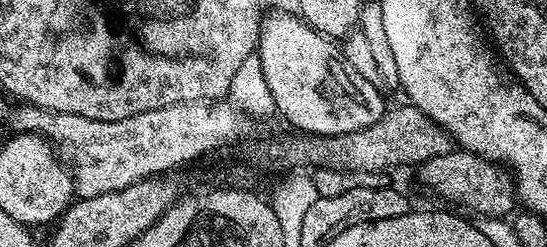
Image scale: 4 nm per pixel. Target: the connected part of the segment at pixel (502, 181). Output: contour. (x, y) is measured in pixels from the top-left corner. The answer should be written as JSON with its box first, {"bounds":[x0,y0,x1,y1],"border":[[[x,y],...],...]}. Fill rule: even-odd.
{"bounds":[416,148,515,218],"border":[[[454,148],[435,160],[427,160],[416,167],[417,178],[433,194],[438,194],[445,202],[454,202],[462,211],[482,218],[505,218],[514,213],[515,179],[504,165],[480,158],[469,150]]]}

